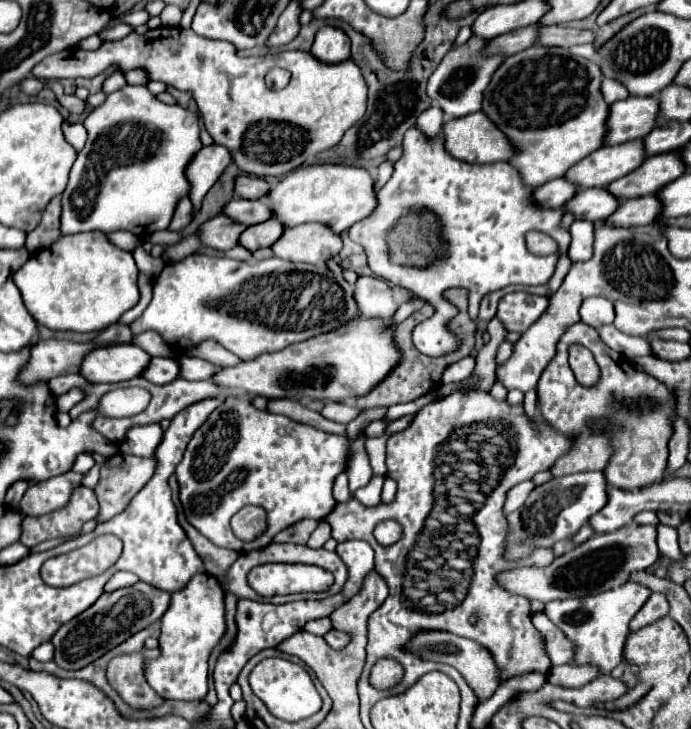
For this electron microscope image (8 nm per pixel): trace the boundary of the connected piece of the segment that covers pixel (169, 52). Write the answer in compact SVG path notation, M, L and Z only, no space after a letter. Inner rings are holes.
M158 27L150 29L144 35L132 31L120 41L102 43L98 51L84 51L72 47L46 57L34 67L32 75L38 79L90 79L104 73L112 65L120 71L144 69L148 73L148 81L164 81L166 85L172 85L180 91L190 91L194 95L194 101L198 103L204 127L212 135L214 143L228 147L238 169L256 177L278 177L288 171L294 171L304 161L314 159L316 153L340 143L342 135L366 111L366 83L362 79L362 73L358 71L358 65L352 59L338 65L322 65L322 61L314 59L312 53L306 51L280 51L264 57L238 57L234 45L200 37L192 29L182 27ZM274 67L282 67L292 73L288 87L282 91L268 91L268 87L264 85L264 75Z

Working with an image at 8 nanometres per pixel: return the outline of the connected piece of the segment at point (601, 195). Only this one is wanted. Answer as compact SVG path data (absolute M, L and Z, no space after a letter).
M606 187L580 189L570 203L566 203L566 211L572 211L576 219L586 221L604 221L620 207L620 199L612 195Z

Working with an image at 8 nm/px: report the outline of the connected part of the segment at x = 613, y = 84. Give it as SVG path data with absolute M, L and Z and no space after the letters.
M604 79L602 81L602 93L604 93L604 99L608 103L614 103L614 101L620 101L620 99L626 99L630 93L626 91L626 87L622 87L620 81L614 81L614 79Z

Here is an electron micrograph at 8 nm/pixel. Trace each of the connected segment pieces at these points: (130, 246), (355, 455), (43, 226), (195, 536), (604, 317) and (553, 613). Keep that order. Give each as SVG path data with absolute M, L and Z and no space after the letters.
M117 231L107 234L107 237L111 243L128 252L134 251L136 245L140 243L140 238L129 231Z
M360 431L358 437L352 441L352 447L350 447L350 459L348 459L348 465L346 465L346 475L348 475L348 481L350 481L350 491L354 493L358 487L366 485L368 479L372 477L372 467L370 467L370 461L368 461L368 453L364 449L364 433Z
M54 197L46 209L42 211L42 221L40 225L28 233L26 237L26 249L30 253L34 251L40 251L48 245L52 245L62 233L60 233L60 213L62 213L62 207L60 207L60 197Z
M180 511L180 515L178 515L178 523L180 523L182 529L186 531L186 535L188 535L188 539L192 541L192 545L194 545L196 553L200 555L200 559L206 563L206 571L208 571L210 575L214 575L214 577L222 577L222 575L228 571L228 567L234 563L234 559L238 557L238 553L236 553L236 551L230 551L230 549L220 549L220 547L216 547L214 543L210 543L204 535L200 535L200 533L186 521L186 517L184 517L182 511Z
M602 297L584 299L584 303L580 307L580 317L590 327L598 329L598 327L614 321L614 305L608 299L602 299Z
M628 581L614 591L606 591L602 595L584 597L584 599L564 599L564 601L550 601L546 603L544 613L578 645L578 653L574 663L584 665L592 663L598 665L604 673L610 673L614 667L622 662L624 641L629 634L630 619L642 609L648 601L652 591L646 585Z

